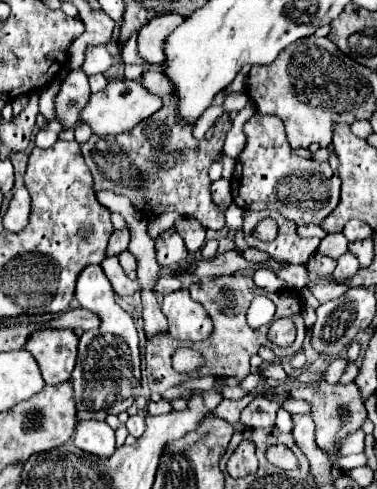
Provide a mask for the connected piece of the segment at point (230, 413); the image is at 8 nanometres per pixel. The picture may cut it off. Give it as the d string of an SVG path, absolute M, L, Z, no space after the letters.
M252 395L248 397L242 397L240 401L232 401L232 399L224 399L216 409L214 409L214 415L220 417L220 419L226 419L228 423L236 425L238 423L238 417L240 417L240 411L252 401Z

